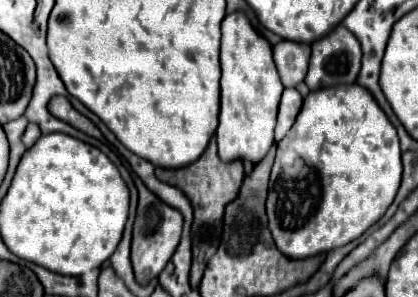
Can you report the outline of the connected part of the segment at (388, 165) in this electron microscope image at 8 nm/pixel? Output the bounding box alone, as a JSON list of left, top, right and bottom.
[267,84,402,260]

